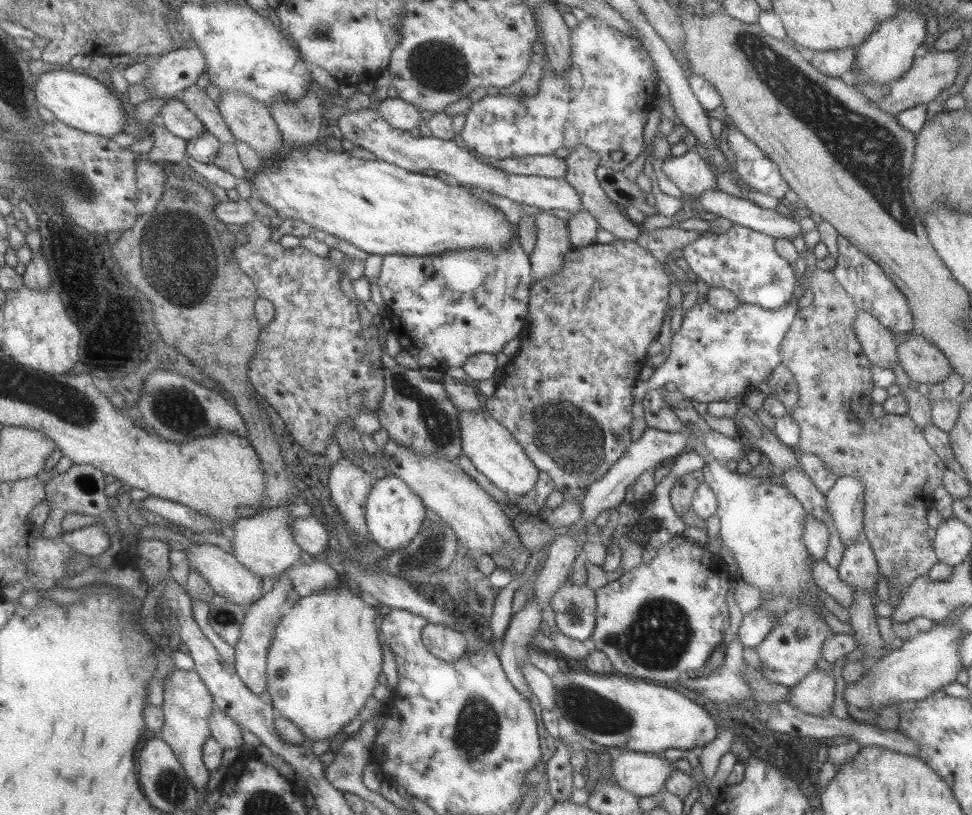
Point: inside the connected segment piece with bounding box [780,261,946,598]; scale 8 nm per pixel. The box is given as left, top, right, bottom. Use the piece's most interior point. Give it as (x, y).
(899, 471)

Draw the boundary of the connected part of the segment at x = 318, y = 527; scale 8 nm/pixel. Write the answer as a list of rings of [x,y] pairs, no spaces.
[[[313,514],[304,518],[295,517],[294,534],[299,546],[311,556],[327,550],[327,540],[331,538],[325,522]]]

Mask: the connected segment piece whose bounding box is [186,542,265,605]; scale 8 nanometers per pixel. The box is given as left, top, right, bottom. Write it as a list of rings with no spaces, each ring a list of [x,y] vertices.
[[[205,542],[204,544],[193,543],[186,552],[190,568],[199,570],[203,578],[219,596],[223,596],[231,603],[240,605],[253,604],[265,594],[263,592],[263,578],[249,570],[245,564],[231,552],[227,544],[218,545]]]

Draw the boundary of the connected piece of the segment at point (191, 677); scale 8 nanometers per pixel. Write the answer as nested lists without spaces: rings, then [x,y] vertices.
[[[195,668],[174,671],[166,681],[164,695],[165,704],[161,707],[165,712],[166,721],[159,735],[173,747],[175,755],[185,767],[186,774],[190,776],[196,790],[202,795],[211,780],[211,771],[204,761],[204,746],[212,737],[210,718],[216,708],[214,695]]]

